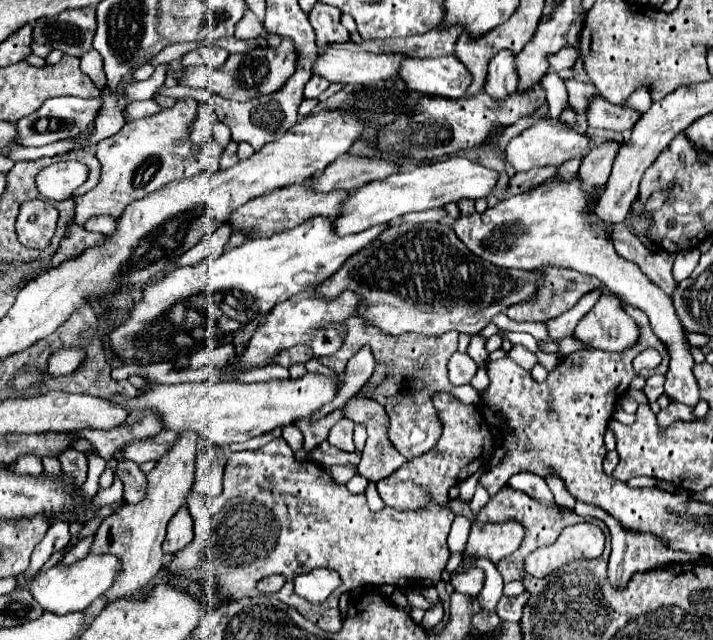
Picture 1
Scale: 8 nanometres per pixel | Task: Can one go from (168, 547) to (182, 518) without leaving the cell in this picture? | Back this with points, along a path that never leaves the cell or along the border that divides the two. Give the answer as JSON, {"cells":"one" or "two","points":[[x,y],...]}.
{"cells":"one","points":[[174,534]]}

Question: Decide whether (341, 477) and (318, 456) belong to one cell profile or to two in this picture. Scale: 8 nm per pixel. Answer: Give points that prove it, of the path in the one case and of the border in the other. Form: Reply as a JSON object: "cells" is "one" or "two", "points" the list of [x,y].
{"cells":"two","points":[[326,468],[337,465],[344,465],[351,466],[354,470],[356,470]]}

